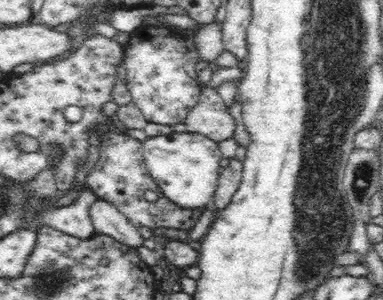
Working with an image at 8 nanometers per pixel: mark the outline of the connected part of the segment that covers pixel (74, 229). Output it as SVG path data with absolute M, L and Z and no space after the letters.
M88 188L79 192L74 203L63 207L52 207L43 214L45 227L76 238L89 238L94 234L94 227L89 215L89 206L98 199Z

